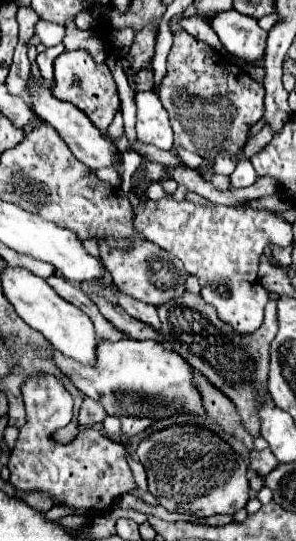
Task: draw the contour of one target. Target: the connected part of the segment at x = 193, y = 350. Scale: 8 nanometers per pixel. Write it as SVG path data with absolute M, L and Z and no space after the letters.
M183 293L183 297L169 301L167 305L157 305L161 317L161 333L167 339L169 347L177 351L187 363L199 371L211 385L215 385L221 393L225 393L231 403L239 409L239 417L243 419L243 427L257 437L259 435L259 419L257 419L257 389L267 391L267 373L269 373L269 345L279 329L277 309L275 305L267 307L267 315L257 333L249 339L241 339L231 333L231 327L219 321L215 309L207 305L199 295Z

